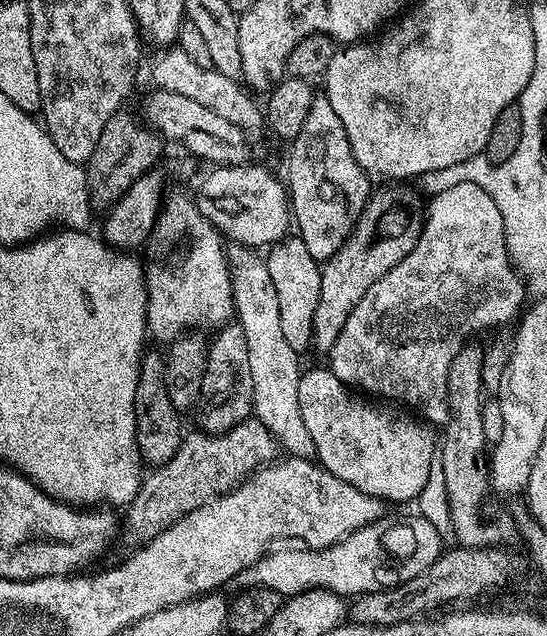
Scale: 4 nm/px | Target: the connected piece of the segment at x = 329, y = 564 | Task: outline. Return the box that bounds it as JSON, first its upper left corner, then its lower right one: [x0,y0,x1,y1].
[227,524,384,599]

